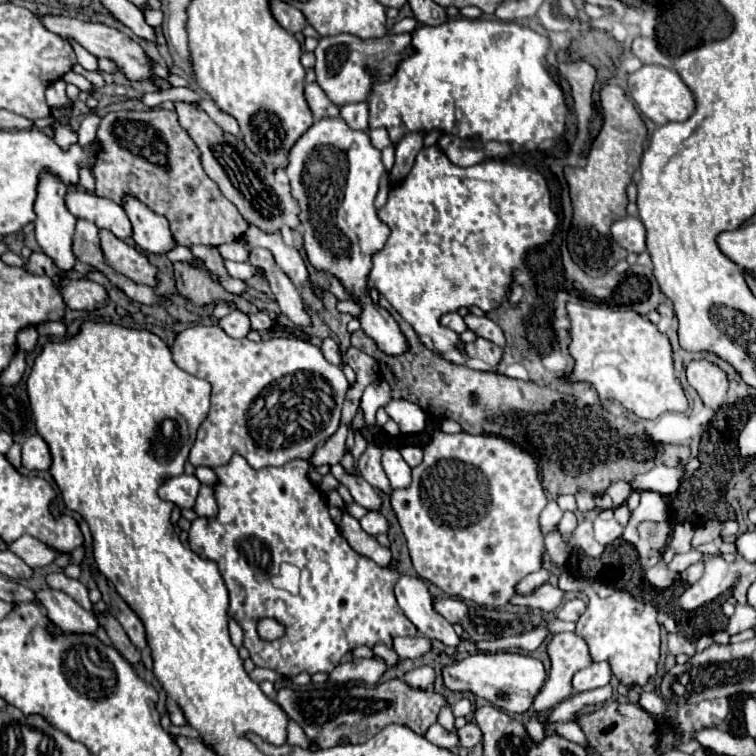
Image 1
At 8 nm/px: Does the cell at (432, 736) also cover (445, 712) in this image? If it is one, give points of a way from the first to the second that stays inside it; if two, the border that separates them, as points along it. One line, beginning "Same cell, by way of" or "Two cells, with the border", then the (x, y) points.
Two cells, with the border (438, 723), (441, 724), (446, 730), (449, 730), (450, 732), (457, 732)

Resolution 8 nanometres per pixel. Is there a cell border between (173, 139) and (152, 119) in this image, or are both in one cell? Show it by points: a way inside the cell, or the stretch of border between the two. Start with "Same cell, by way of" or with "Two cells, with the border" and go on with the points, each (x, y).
Same cell, by way of (164, 127)

